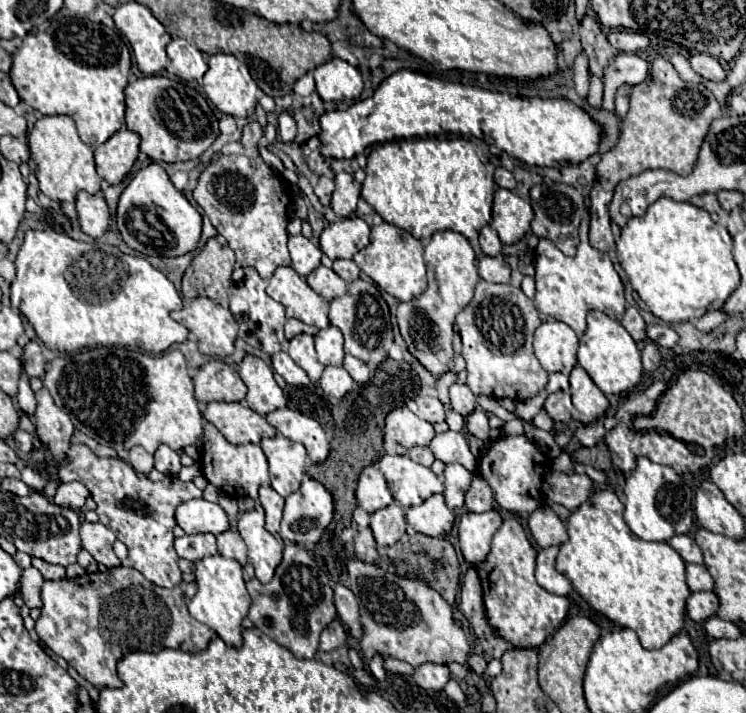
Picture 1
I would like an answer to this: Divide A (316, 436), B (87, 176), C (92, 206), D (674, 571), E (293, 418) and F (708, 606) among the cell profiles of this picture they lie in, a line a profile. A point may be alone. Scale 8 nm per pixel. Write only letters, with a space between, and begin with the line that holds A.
A E
B
C
D
F

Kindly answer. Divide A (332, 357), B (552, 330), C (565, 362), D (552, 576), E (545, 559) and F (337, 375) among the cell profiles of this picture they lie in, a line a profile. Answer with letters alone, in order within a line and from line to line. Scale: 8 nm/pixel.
A
B C
D E
F

